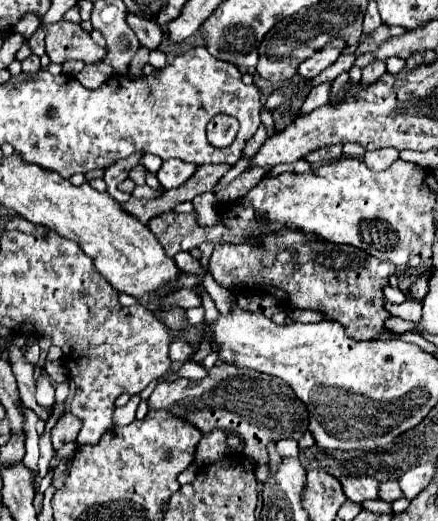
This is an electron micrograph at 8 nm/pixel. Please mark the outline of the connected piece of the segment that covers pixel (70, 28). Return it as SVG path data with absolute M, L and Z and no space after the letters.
M58 21L46 27L46 51L54 63L80 59L84 63L100 63L106 55L104 47L98 47L90 33L82 31L80 25Z

